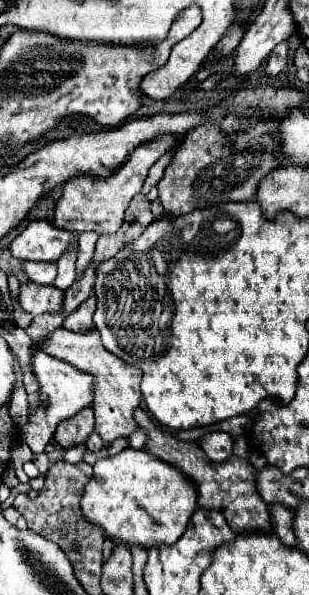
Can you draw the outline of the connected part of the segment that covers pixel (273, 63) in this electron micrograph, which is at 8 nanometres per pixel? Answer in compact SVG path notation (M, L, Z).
M285 40L283 44L279 44L279 46L271 52L271 56L269 56L269 60L267 60L267 66L265 66L265 70L263 70L263 74L265 74L267 78L277 78L277 76L285 70L285 66L287 66L287 44L289 44L289 40Z

